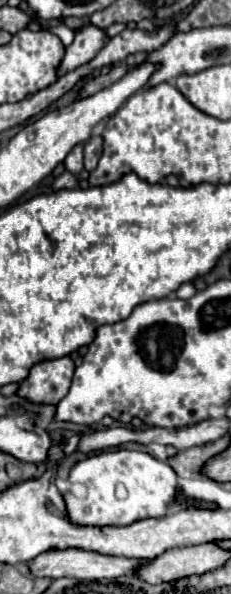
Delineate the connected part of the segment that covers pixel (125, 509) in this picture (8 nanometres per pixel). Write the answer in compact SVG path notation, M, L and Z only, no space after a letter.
M111 449L89 455L73 467L69 481L85 485L81 499L65 495L69 519L77 525L127 525L135 519L163 517L177 501L177 475L171 465L143 451Z

